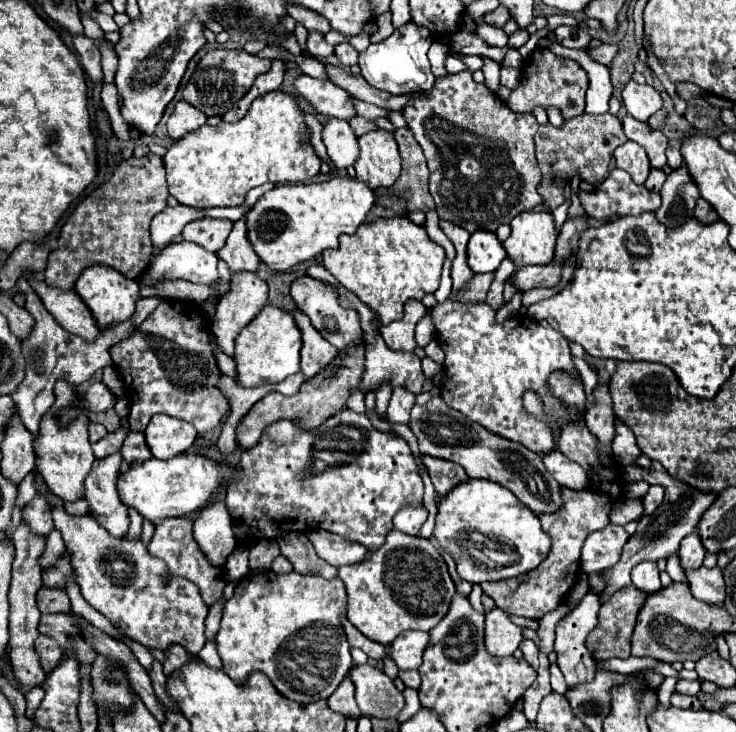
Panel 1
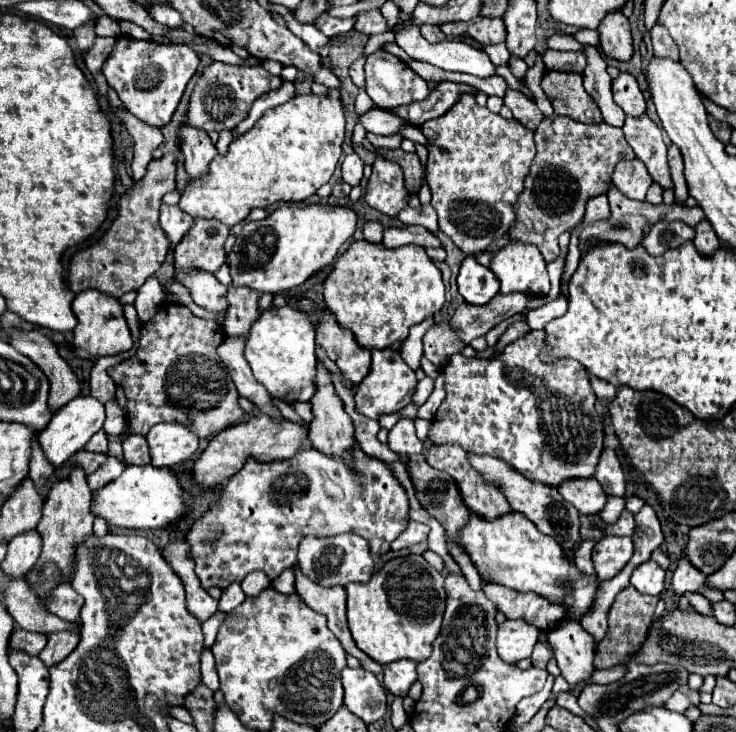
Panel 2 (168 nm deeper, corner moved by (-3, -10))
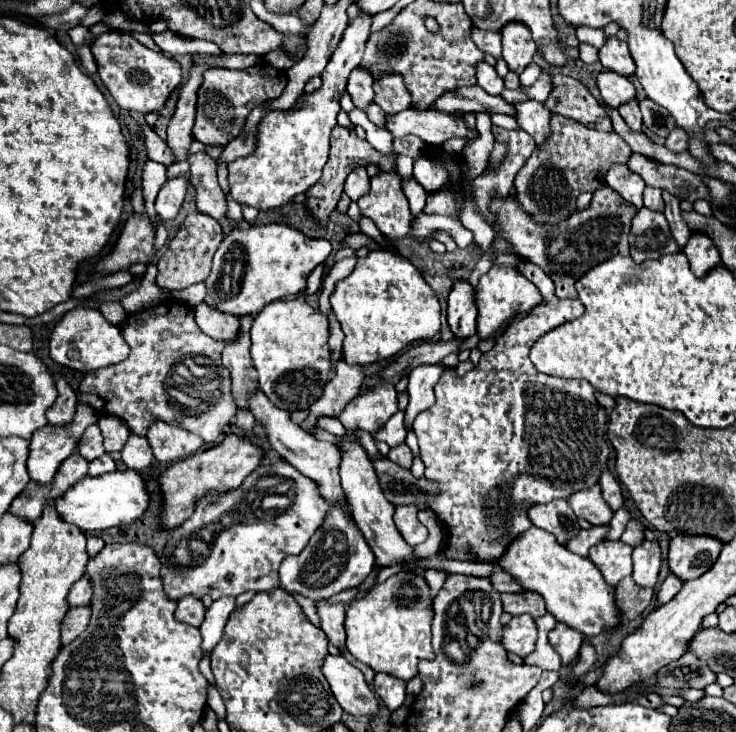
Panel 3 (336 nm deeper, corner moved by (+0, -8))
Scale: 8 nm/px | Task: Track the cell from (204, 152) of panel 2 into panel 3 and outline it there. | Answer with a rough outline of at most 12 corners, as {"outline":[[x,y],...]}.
{"outline":[[190,154],[190,182],[198,210],[214,216],[224,232],[226,198],[216,180],[216,160]]}

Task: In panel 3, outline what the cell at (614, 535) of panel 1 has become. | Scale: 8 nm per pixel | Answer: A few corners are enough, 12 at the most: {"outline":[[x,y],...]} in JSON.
{"outline":[[604,540],[588,558],[610,586],[632,572],[632,546]]}

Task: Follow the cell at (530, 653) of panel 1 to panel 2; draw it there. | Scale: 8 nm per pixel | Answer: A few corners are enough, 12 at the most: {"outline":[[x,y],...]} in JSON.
{"outline":[[537,642],[531,660],[533,666],[545,668],[551,650]]}

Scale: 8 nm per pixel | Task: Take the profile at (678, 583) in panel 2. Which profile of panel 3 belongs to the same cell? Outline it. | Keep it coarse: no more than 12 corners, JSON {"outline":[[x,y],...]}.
{"outline":[[668,574],[658,590],[658,602],[670,602],[680,590],[682,580]]}

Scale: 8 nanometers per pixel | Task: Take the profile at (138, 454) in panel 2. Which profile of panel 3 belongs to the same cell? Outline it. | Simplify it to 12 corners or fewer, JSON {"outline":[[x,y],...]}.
{"outline":[[130,434],[120,454],[132,470],[154,460],[148,440]]}

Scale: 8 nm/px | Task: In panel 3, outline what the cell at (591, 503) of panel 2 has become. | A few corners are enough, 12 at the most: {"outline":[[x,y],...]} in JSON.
{"outline":[[600,484],[568,498],[578,518],[594,526],[608,524],[610,506]]}

